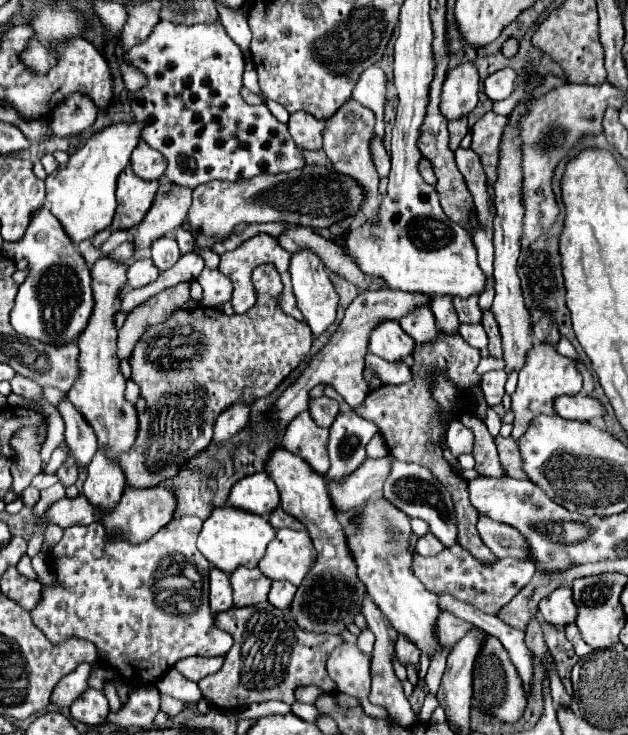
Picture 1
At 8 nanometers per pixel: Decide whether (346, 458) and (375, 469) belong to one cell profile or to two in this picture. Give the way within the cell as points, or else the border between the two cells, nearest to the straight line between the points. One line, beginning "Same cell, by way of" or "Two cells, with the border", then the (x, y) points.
Two cells, with the border (327, 483), (339, 482), (343, 480), (343, 477), (350, 476), (351, 473), (355, 472), (355, 469), (360, 468), (360, 466), (364, 464), (367, 458)

